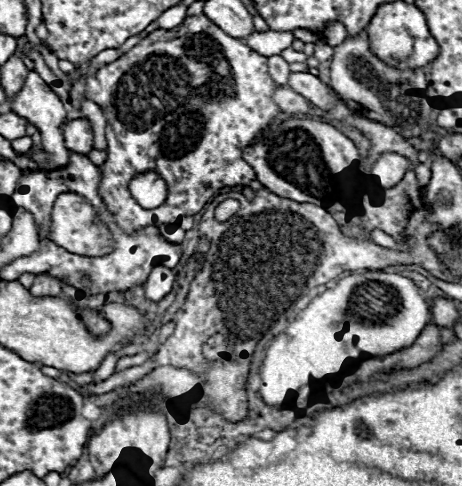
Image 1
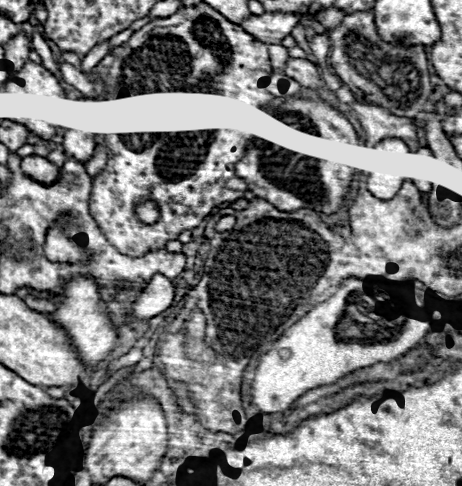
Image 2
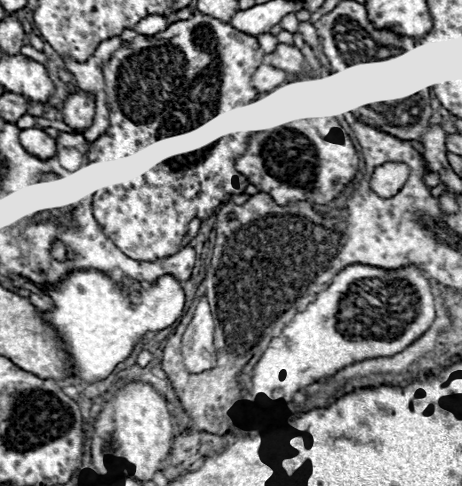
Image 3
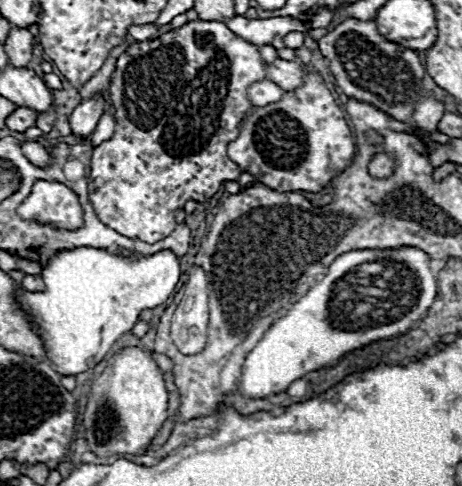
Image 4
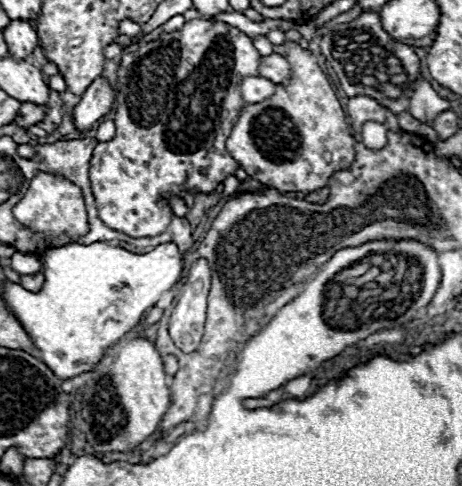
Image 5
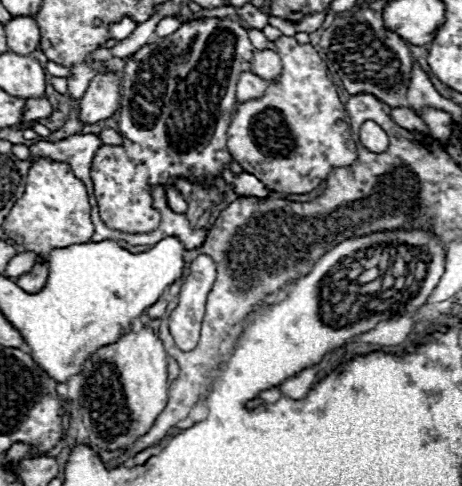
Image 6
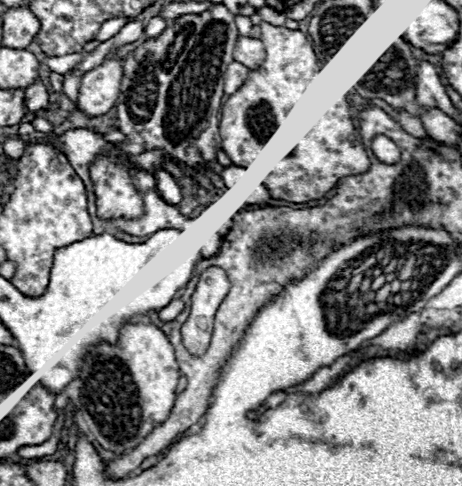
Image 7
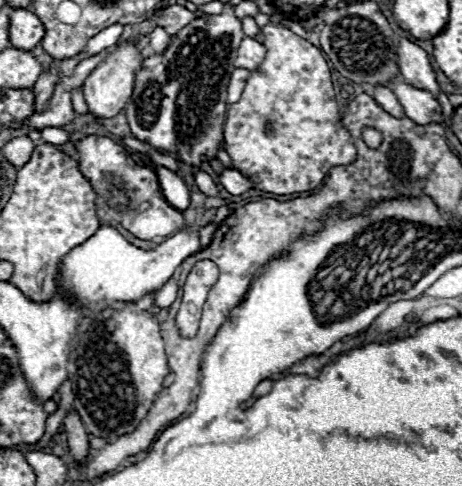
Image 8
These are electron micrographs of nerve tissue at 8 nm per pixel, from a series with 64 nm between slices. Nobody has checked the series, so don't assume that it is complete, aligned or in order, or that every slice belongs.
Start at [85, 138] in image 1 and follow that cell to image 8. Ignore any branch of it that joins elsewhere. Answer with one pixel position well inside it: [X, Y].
[109, 88]

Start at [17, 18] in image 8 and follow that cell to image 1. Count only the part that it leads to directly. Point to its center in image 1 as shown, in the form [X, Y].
[13, 73]

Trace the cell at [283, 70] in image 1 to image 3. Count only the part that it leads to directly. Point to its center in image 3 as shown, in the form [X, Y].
[269, 43]

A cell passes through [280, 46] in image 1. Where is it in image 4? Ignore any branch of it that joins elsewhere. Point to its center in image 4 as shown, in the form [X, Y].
[259, 31]

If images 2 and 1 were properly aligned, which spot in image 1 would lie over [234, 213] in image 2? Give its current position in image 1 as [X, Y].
[236, 197]

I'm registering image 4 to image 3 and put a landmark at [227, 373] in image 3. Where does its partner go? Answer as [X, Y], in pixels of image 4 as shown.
[223, 360]

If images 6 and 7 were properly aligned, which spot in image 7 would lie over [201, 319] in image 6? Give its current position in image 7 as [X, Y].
[212, 329]

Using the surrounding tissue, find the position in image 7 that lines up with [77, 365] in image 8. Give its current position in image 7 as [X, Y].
[80, 368]

